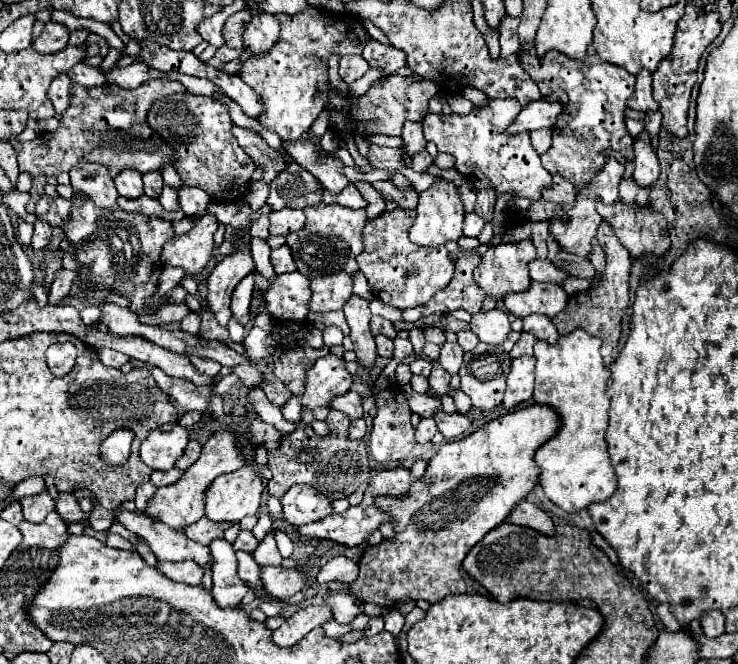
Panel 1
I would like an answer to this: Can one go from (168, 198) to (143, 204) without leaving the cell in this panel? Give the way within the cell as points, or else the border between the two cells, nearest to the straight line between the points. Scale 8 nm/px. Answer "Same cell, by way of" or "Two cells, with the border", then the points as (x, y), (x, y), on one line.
Two cells, with the border (158, 199), (158, 201), (161, 203), (162, 207), (166, 211), (180, 210)

